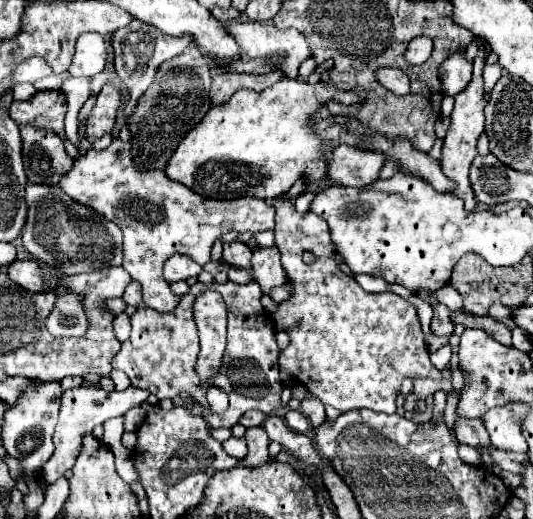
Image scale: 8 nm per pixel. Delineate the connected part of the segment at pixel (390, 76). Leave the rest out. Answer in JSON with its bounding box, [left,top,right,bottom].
[376,67,410,95]

